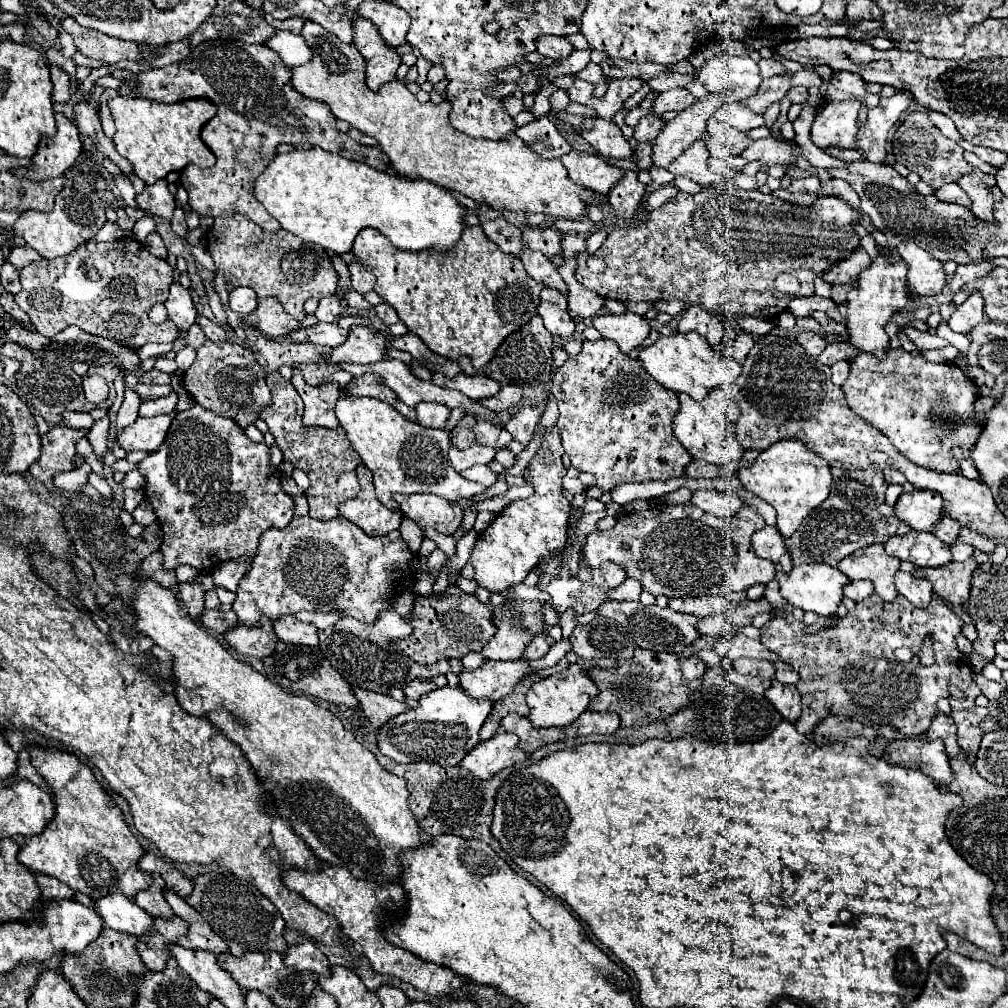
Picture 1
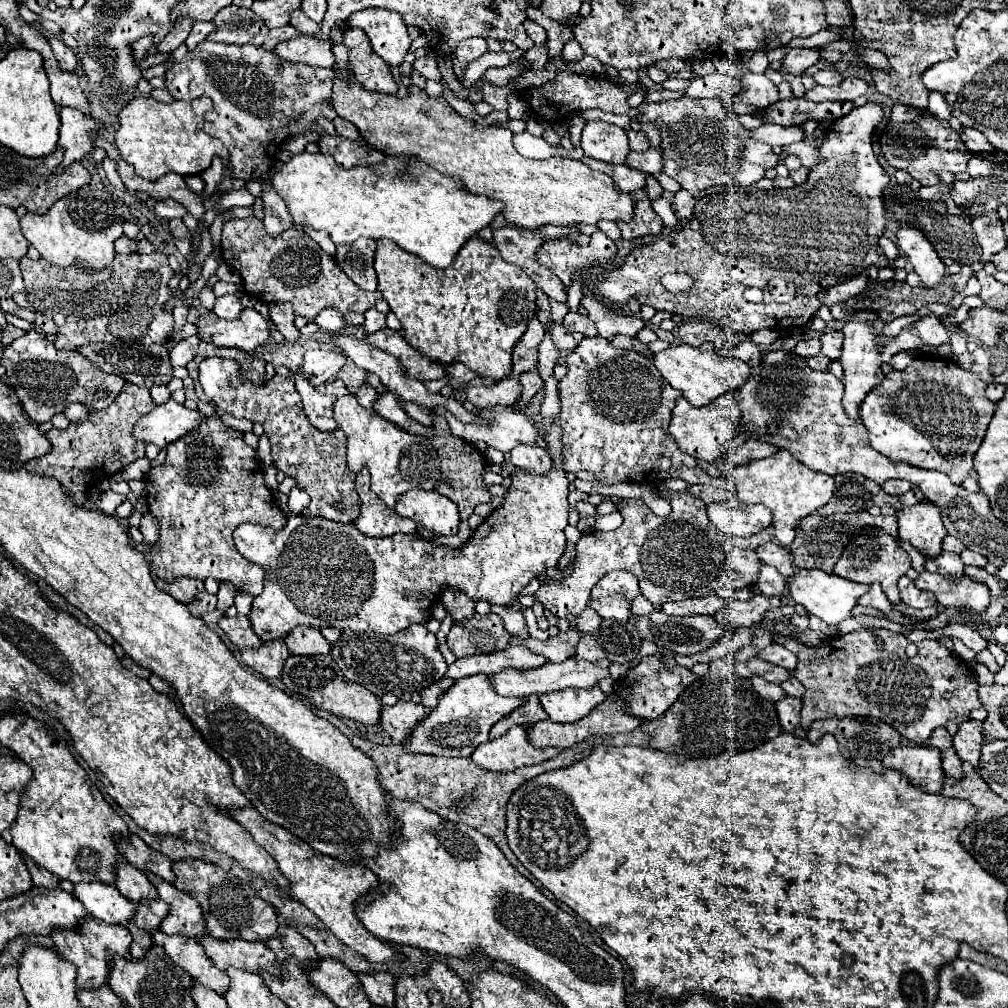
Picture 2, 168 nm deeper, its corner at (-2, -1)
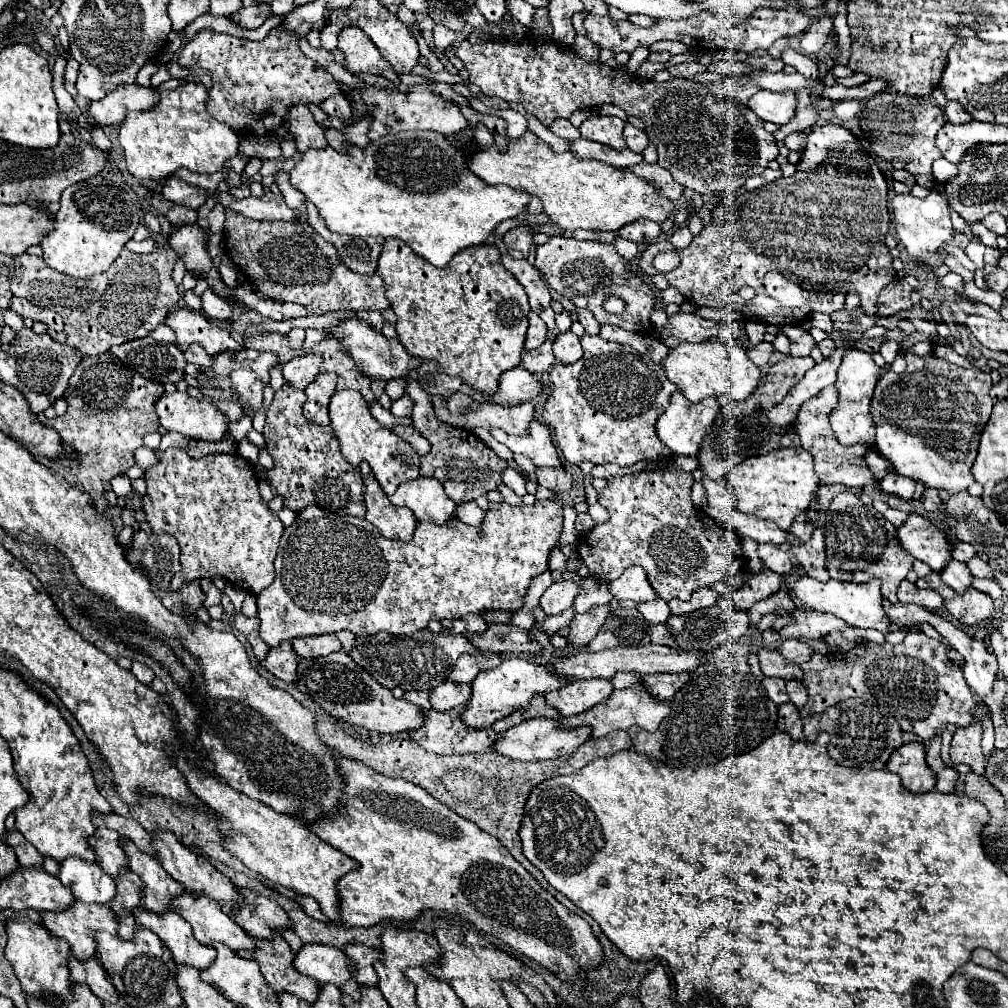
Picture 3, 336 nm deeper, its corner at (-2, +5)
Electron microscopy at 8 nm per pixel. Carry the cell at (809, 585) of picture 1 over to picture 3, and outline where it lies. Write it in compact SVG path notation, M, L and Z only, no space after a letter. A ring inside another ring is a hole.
M804 575L794 583L792 593L796 595L796 599L800 599L804 603L806 609L814 609L814 611L820 611L820 613L832 613L832 615L844 619L852 627L878 629L882 633L888 633L890 619L886 617L886 613L882 609L882 595L880 595L878 579L872 579L868 583L848 583L848 581L830 579L830 581L822 583L814 577Z

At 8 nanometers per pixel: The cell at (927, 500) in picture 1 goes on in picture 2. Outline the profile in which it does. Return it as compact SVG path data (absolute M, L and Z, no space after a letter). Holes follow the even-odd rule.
M924 501L912 507L902 507L898 513L898 539L916 547L924 557L938 557L942 553L942 541L946 527L940 511Z

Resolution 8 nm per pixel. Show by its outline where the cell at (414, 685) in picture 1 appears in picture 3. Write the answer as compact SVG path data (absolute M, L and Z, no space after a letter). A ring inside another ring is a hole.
M444 681L430 691L430 703L438 711L460 707L466 703L468 697L470 697L470 685L452 683L452 681Z

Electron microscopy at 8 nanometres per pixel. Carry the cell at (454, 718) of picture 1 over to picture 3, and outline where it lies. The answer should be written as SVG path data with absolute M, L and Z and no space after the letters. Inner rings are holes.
M520 657L504 659L500 667L480 671L480 675L472 681L472 685L470 685L472 695L470 695L468 703L464 705L462 723L466 723L468 729L488 729L488 727L492 727L492 723L496 719L502 719L518 709L526 709L530 705L532 695L554 691L556 687L560 687L564 683L568 683L568 681L560 679L544 665L534 665Z

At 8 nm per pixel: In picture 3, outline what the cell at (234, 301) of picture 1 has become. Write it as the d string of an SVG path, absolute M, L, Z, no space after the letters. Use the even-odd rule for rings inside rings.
M212 289L202 293L202 311L212 319L230 319L232 317L232 303L222 295L216 295Z

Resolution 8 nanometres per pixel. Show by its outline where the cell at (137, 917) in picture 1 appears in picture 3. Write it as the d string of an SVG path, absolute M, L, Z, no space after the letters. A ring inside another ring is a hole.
M78 857L62 861L58 879L68 885L74 897L82 903L110 903L116 897L116 883L96 863L86 863Z

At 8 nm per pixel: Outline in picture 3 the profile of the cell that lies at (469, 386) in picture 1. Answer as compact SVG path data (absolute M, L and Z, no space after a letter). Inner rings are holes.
M516 367L502 373L498 391L494 395L484 395L484 399L502 403L502 405L518 405L518 403L534 399L542 387L544 385L538 381L536 375L528 373L522 367Z

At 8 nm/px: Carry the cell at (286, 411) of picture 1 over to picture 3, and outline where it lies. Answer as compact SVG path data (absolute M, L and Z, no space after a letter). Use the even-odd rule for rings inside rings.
M284 383L276 393L272 403L266 407L266 449L274 457L274 467L268 471L268 481L276 495L284 497L284 505L294 513L300 513L308 505L318 505L326 511L340 515L364 517L364 483L360 469L352 467L340 451L340 443L330 425L312 425L302 415L302 405L306 401L304 391Z

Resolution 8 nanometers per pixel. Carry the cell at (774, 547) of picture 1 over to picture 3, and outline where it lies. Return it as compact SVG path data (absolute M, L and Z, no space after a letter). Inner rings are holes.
M762 543L758 545L758 557L766 563L768 569L776 571L776 573L790 573L792 563L790 563L790 555L780 547L780 545L772 545L772 543Z

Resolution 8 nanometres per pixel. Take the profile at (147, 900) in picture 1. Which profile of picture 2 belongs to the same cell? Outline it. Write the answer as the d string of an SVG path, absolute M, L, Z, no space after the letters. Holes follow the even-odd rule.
M122 855L118 857L116 863L116 889L128 897L132 903L146 899L146 897L156 897L156 889L154 885L146 879L146 875L138 869L134 869L134 865L130 865Z

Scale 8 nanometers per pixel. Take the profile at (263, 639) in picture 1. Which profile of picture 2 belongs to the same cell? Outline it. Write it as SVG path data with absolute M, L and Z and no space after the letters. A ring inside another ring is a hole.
M270 641L262 643L258 649L242 649L242 661L250 665L256 673L264 677L280 677L286 657L290 657L290 651L284 641Z

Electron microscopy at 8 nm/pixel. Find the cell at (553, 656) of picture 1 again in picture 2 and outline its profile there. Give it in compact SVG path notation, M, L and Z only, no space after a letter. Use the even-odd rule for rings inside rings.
M658 491L662 497L667 497L672 507L672 513L668 517L656 517L652 509L642 501L642 499L618 499L614 505L622 513L624 523L614 529L614 531L588 531L580 537L576 543L576 559L574 559L574 573L570 577L564 577L562 583L556 583L548 579L548 585L542 585L534 597L540 599L540 603L556 617L566 617L572 623L576 617L584 611L584 607L590 601L590 591L592 587L610 571L614 569L628 569L640 579L640 589L642 595L650 597L652 605L664 605L666 601L682 601L690 597L704 597L712 595L718 587L736 591L744 587L754 587L758 579L758 569L760 569L760 559L756 557L756 547L770 541L770 535L766 531L754 535L754 537L728 537L720 533L710 519L706 517L706 505L702 499L694 497L688 491Z

